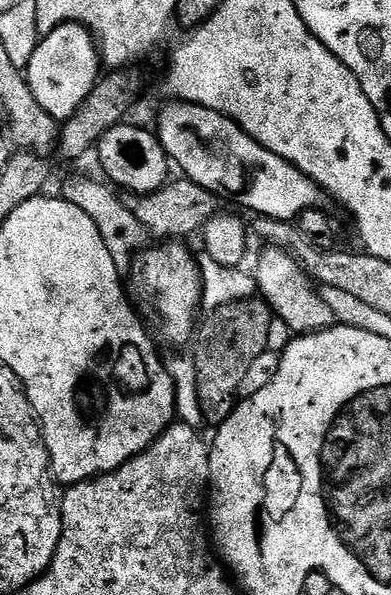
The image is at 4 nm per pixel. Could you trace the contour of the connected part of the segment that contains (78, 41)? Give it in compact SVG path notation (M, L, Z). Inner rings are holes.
M58 24L46 32L49 33L38 39L35 54L31 54L27 77L39 105L58 122L64 122L75 115L97 85L103 72L103 61L93 33L82 24Z

